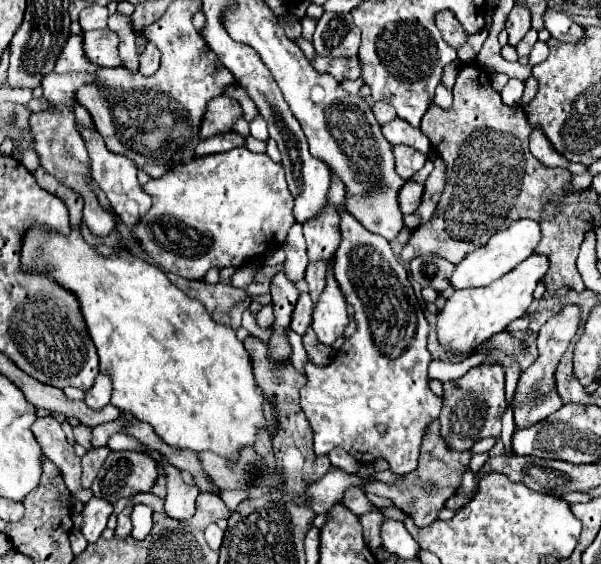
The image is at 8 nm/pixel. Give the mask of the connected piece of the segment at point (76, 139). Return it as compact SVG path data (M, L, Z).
M49 72L49 76L45 76L45 80L41 80L43 86L43 96L49 102L47 110L41 112L33 112L29 118L29 132L33 134L33 142L35 142L35 152L41 160L41 166L45 172L49 172L51 176L55 176L61 184L69 186L71 190L75 190L77 194L83 196L85 200L85 210L83 210L83 220L89 226L89 230L97 236L107 236L109 232L113 232L115 222L111 218L111 214L107 214L99 202L97 196L91 188L91 166L89 166L89 154L85 148L85 140L81 136L81 132L77 130L77 122L75 122L75 114L73 108L77 104L77 90L83 84L95 84L97 76L95 72L85 74L85 72L69 72L69 74L57 74L57 72Z

